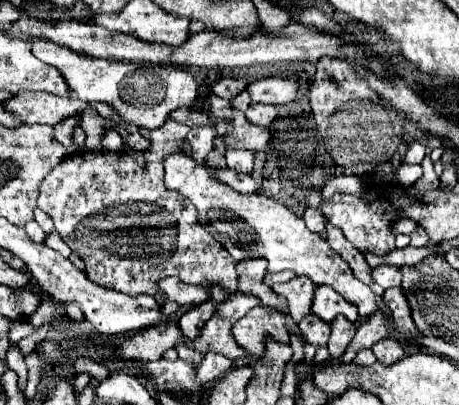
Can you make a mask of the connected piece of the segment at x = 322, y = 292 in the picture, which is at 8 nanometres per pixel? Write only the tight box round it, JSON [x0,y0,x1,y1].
[311,286,359,322]

